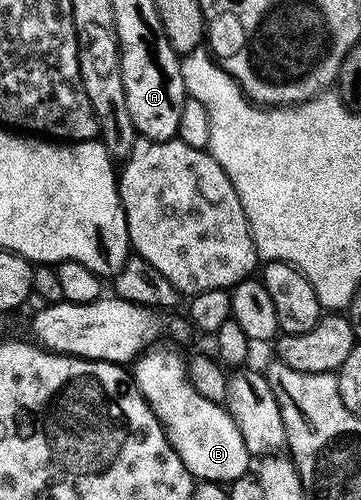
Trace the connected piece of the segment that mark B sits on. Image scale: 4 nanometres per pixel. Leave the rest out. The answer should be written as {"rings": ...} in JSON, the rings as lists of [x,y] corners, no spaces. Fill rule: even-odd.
{"rings":[[[158,348],[142,353],[134,361],[133,379],[162,424],[167,440],[177,450],[181,462],[185,462],[192,476],[203,482],[230,482],[248,475],[249,453],[231,413],[223,404],[214,404],[209,402],[209,398],[197,394],[187,378],[184,357],[167,348]]]}

